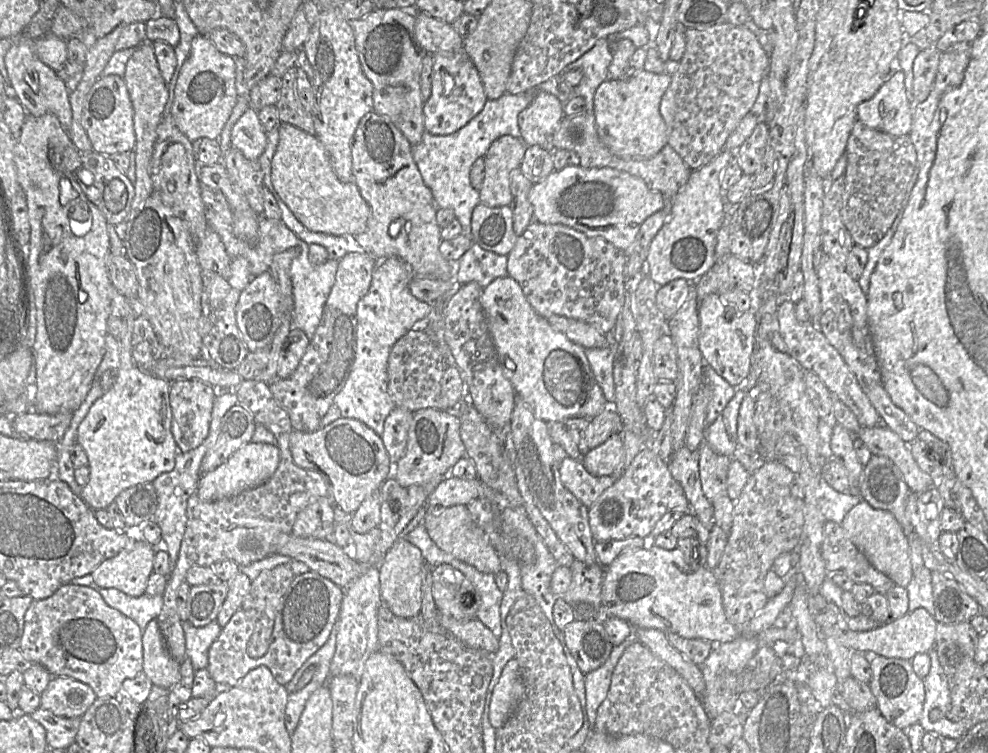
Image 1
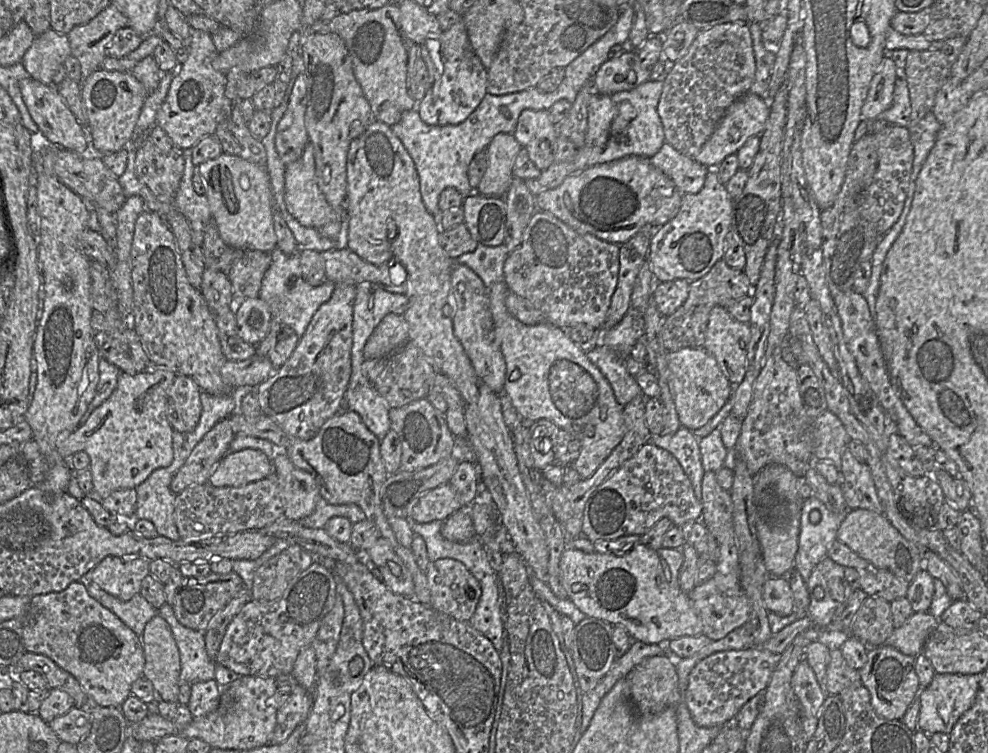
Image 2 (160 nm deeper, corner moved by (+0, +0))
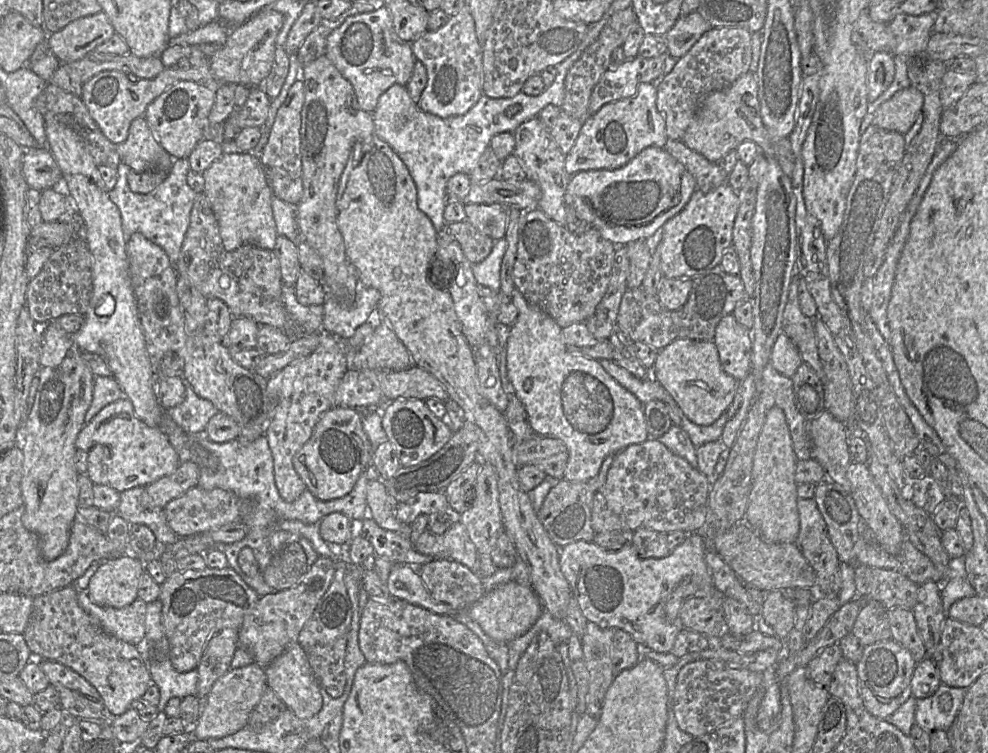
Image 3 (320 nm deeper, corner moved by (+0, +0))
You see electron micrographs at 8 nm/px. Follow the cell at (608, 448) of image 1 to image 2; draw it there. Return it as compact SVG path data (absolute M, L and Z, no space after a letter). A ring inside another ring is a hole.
M504 281L488 289L490 309L497 331L498 343L506 363L504 394L510 399L520 418L532 423L547 419L581 441L581 452L572 464L582 479L590 478L605 462L625 435L623 407L615 398L614 391L597 366L562 329L548 322L527 325L512 316L505 305L510 290Z

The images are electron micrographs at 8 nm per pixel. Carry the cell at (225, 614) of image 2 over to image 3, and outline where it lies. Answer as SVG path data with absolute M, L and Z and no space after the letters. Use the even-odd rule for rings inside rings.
M225 628L211 636L197 667L196 696L203 700L215 682L231 669L231 661L238 647L238 630Z

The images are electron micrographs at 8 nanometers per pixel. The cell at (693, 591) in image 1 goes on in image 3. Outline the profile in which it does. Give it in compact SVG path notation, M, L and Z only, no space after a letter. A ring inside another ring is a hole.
M689 533L685 541L662 558L643 558L634 544L615 552L599 547L593 541L577 541L559 549L560 569L570 584L574 598L582 614L589 622L601 628L617 628L628 632L636 643L659 653L671 651L675 639L682 629L678 622L669 621L665 605L672 591L684 578L689 577L698 588L697 595L708 600L723 599L725 596L716 589L710 570L705 562L706 543L698 533Z

